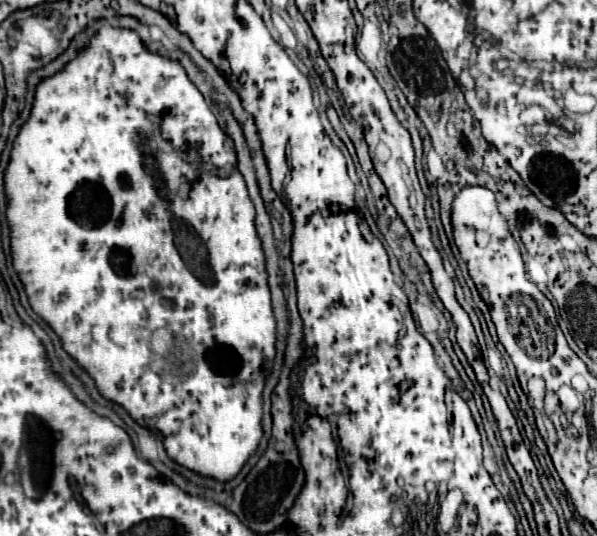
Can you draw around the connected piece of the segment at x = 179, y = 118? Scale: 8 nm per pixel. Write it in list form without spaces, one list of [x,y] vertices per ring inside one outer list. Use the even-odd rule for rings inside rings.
[[[102,26],[90,38],[88,46],[82,48],[58,74],[42,80],[36,86],[30,118],[18,130],[18,136],[14,138],[14,146],[10,152],[10,162],[4,170],[4,192],[8,198],[6,220],[10,228],[12,264],[18,278],[24,284],[32,310],[58,334],[62,348],[82,366],[82,370],[90,374],[98,392],[106,400],[120,404],[136,422],[150,418],[154,428],[162,434],[166,454],[176,464],[220,482],[230,482],[232,478],[236,478],[244,468],[246,460],[258,450],[258,444],[264,436],[264,428],[262,428],[262,418],[264,418],[262,392],[266,384],[264,364],[272,362],[276,356],[276,318],[272,312],[266,256],[254,224],[256,210],[248,194],[246,182],[238,172],[236,164],[238,160],[236,160],[232,138],[226,132],[222,132],[216,116],[212,114],[200,90],[186,76],[182,64],[178,60],[150,52],[144,46],[142,38],[130,28]],[[198,142],[202,144],[200,154],[204,166],[200,170],[200,176],[194,178],[196,168],[192,166],[192,162],[188,164],[184,156],[186,152],[190,152],[188,148],[196,146]],[[156,328],[160,334],[158,338],[164,338],[162,342],[152,340]]]

